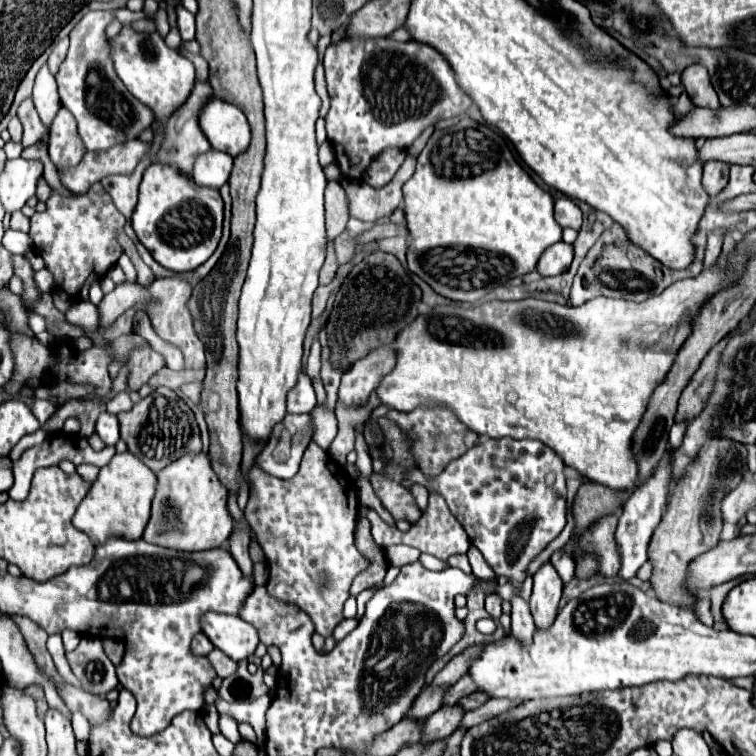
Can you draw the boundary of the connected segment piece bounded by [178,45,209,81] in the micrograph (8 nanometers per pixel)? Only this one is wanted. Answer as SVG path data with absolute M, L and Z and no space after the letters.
M181 45L178 51L186 58L191 59L195 66L196 81L207 80L209 77L209 66L206 60L200 54L192 54Z

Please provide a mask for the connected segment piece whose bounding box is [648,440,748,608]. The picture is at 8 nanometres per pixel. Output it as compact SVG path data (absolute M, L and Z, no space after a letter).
M714 440L708 442L698 454L698 460L686 470L686 478L676 484L674 492L670 494L666 512L662 522L654 530L648 548L648 560L654 564L654 574L650 578L656 596L662 602L670 602L676 606L692 608L696 598L690 596L684 588L686 568L692 558L700 556L702 552L714 548L720 540L722 532L722 516L720 516L720 502L722 498L738 486L746 472L746 448L738 442L730 440Z

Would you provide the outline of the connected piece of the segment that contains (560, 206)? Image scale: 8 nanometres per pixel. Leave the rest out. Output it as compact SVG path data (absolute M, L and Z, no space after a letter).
M562 196L554 202L554 212L556 212L556 220L562 228L574 228L580 230L582 226L582 212L580 208L574 204L574 200L570 200L568 196Z

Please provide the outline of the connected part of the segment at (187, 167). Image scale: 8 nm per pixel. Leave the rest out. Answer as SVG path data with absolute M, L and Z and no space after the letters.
M196 82L194 90L190 92L188 100L184 102L184 106L180 106L166 122L164 126L164 140L158 148L158 154L156 154L156 162L160 164L172 164L176 166L182 174L186 176L192 176L192 168L194 168L194 162L198 158L198 154L204 154L206 150L210 150L210 142L206 140L206 136L202 134L200 126L198 126L198 112L202 108L202 104L212 96L212 88L208 82Z

